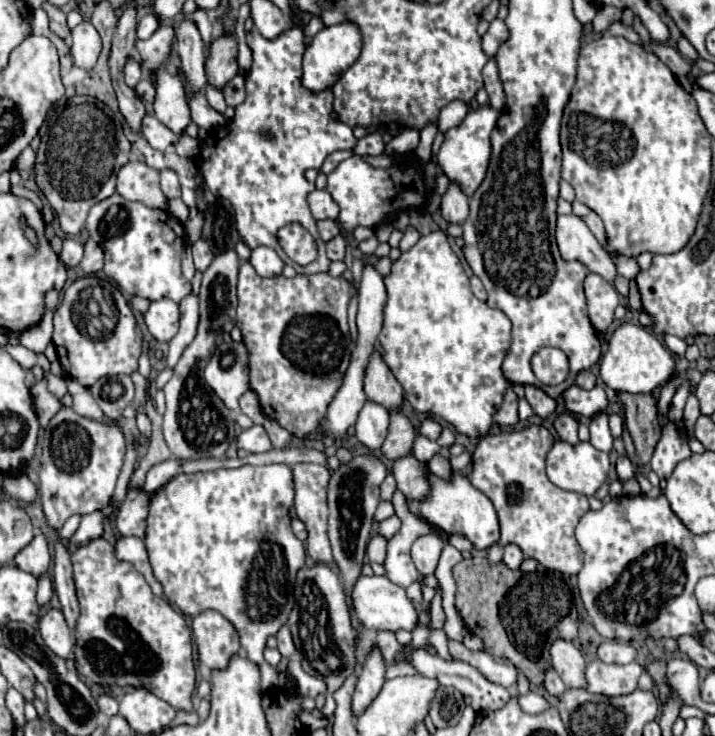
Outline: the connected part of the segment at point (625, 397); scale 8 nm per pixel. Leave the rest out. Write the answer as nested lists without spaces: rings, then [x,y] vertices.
[[[619,394],[619,402],[625,410],[625,426],[631,432],[641,464],[647,464],[653,456],[653,448],[661,436],[661,426],[657,420],[657,400],[653,394]]]

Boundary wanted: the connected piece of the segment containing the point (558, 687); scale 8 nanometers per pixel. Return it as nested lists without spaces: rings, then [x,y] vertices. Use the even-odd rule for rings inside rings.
[[[553,668],[547,670],[543,686],[545,686],[545,690],[547,690],[551,696],[561,696],[561,694],[567,690],[567,686],[563,684],[563,680],[557,676],[557,672],[555,672]]]

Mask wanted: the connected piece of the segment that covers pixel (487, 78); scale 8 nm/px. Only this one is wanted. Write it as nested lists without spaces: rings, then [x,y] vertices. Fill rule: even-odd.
[[[493,58],[483,68],[483,82],[485,82],[485,90],[489,94],[491,106],[495,110],[503,110],[503,106],[505,106],[505,92],[503,92],[503,86],[501,86],[501,80],[499,80],[499,72],[497,72],[497,64],[495,64]]]

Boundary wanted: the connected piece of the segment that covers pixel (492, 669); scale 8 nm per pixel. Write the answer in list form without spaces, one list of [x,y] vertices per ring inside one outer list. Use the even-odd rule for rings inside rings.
[[[447,638],[447,644],[449,644],[449,652],[455,660],[475,666],[489,682],[505,686],[505,688],[509,688],[517,682],[517,668],[509,660],[495,658],[495,656],[487,654],[485,650],[477,650],[477,652],[467,650],[463,646],[463,642],[455,642],[449,638]]]

